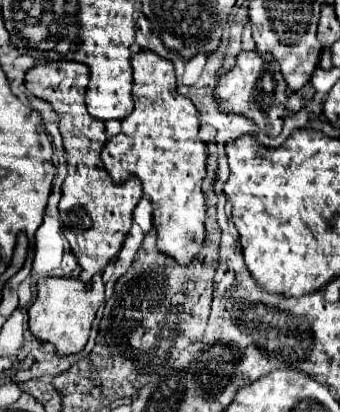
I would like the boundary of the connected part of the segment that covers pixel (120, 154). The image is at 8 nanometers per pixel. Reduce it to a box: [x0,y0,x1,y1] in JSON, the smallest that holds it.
[101,50,209,264]

